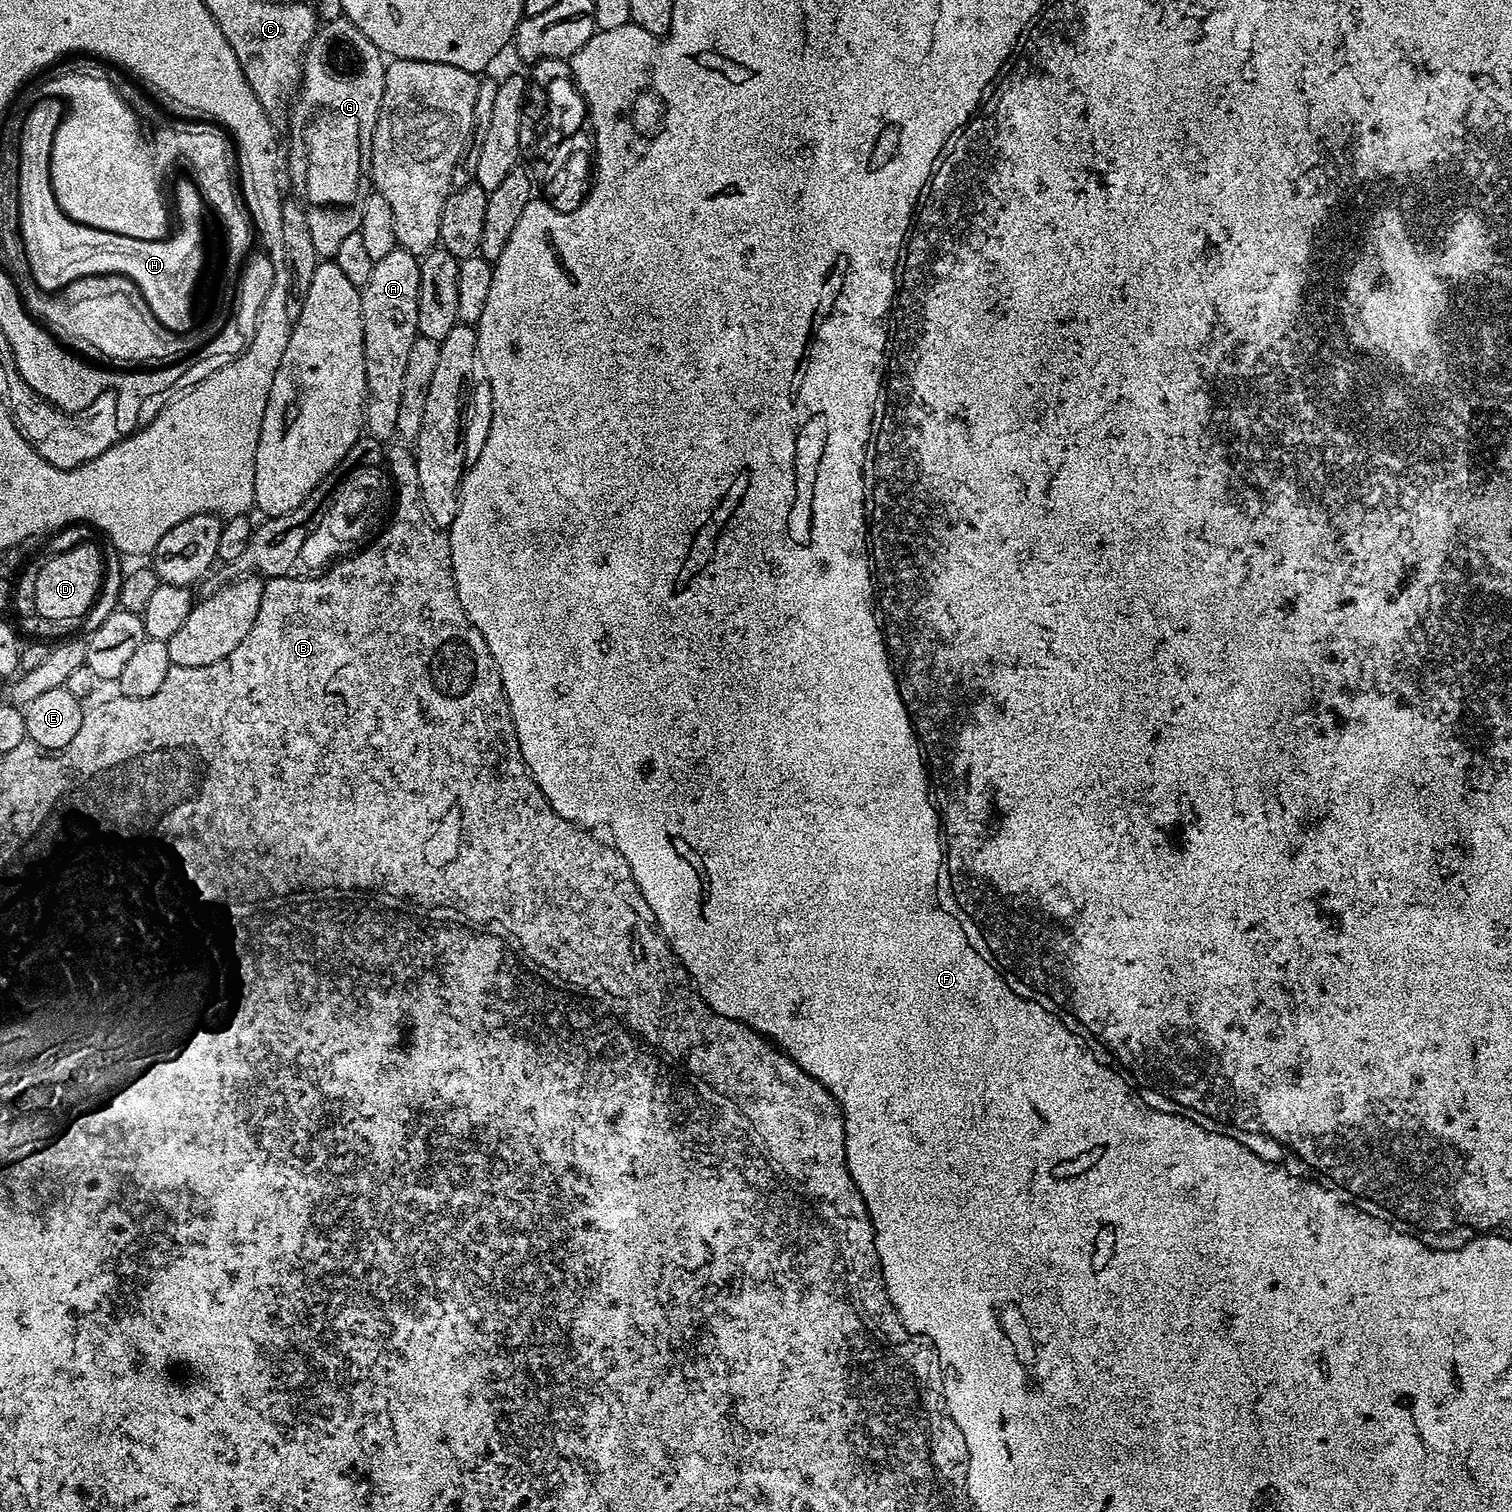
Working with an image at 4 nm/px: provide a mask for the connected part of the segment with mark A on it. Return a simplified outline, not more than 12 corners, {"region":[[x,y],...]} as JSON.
{"region":[[397,246],[359,289],[369,436],[396,436],[420,260]]}

